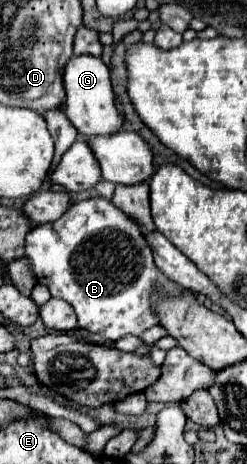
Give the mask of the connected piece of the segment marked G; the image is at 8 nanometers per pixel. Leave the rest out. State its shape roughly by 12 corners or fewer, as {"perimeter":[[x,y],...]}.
{"perimeter":[[72,57],[64,111],[78,133],[110,135],[124,117],[102,59]]}

